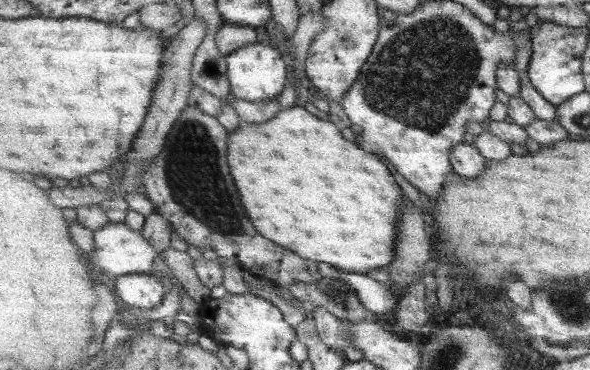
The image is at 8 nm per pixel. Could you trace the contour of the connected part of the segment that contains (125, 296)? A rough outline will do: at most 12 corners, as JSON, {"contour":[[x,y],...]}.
{"contour":[[150,274],[114,278],[123,306],[151,310],[167,294]]}

